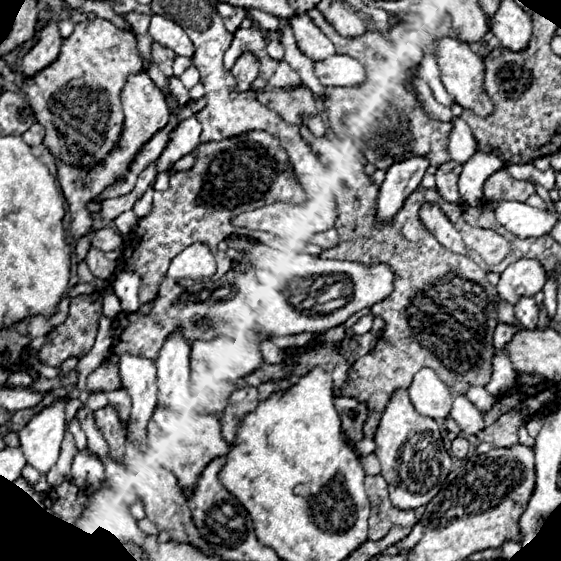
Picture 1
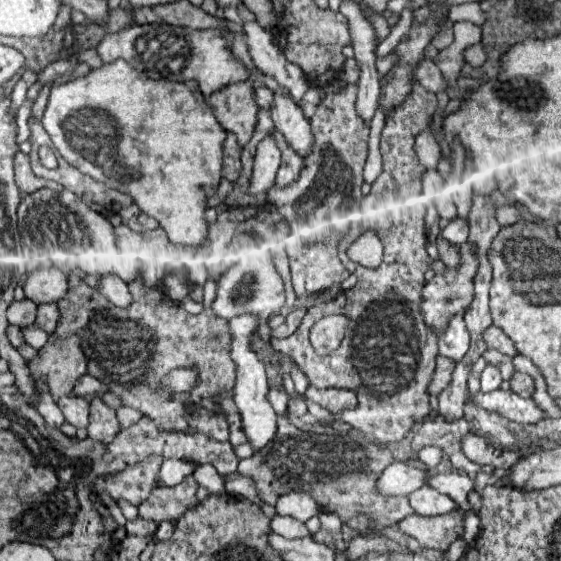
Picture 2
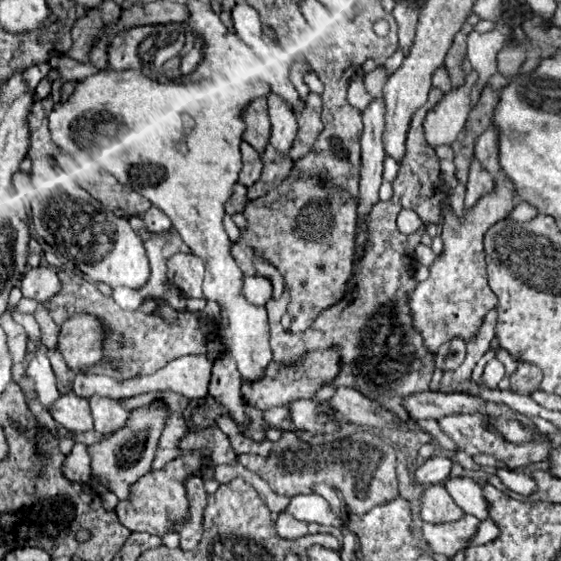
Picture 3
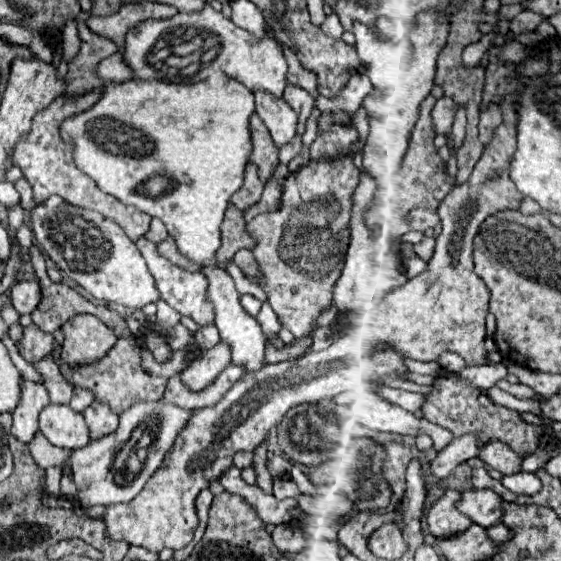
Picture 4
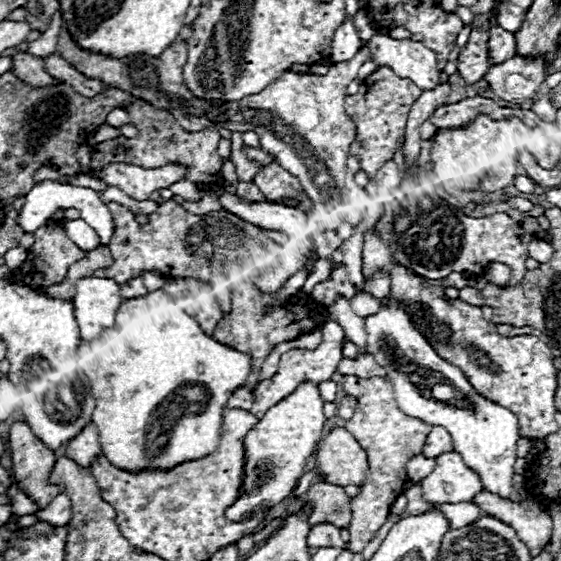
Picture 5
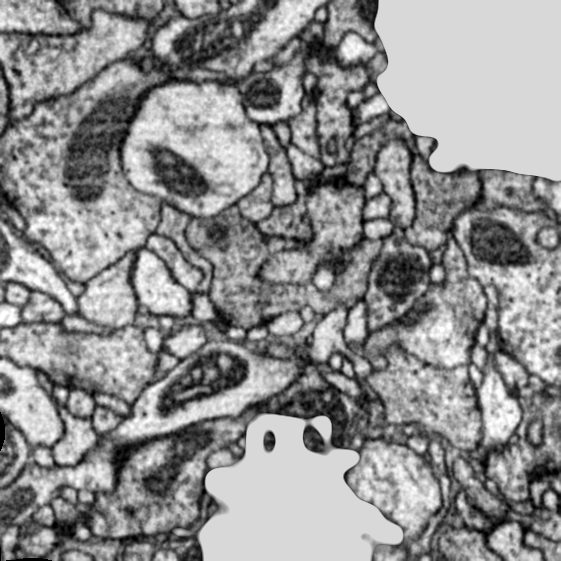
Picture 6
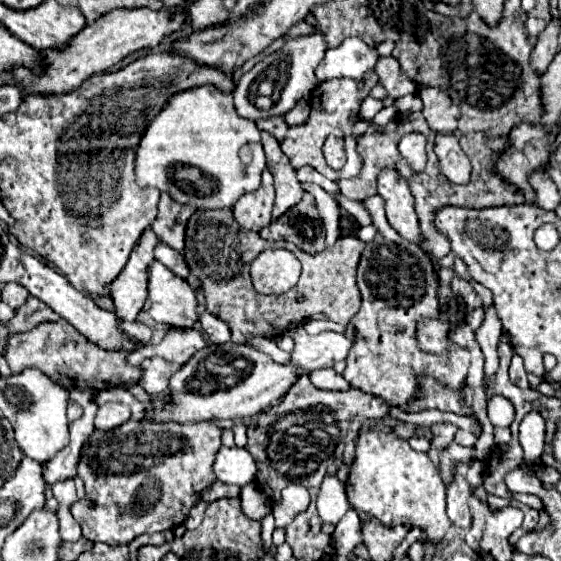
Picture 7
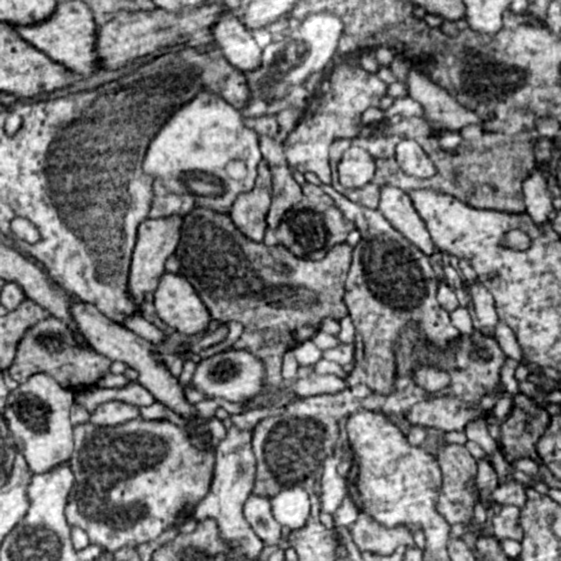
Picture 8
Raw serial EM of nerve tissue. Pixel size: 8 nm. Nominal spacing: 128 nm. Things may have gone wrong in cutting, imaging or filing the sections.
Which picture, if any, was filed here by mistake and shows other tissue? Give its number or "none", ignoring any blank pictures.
none

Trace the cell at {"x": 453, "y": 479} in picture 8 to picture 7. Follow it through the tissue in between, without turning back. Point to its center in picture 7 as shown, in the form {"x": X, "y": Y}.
{"x": 458, "y": 495}

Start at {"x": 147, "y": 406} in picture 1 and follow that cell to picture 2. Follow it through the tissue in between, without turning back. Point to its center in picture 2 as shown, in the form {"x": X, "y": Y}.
{"x": 263, "y": 43}

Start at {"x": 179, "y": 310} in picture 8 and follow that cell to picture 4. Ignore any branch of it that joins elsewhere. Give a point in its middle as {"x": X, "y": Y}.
{"x": 93, "y": 250}

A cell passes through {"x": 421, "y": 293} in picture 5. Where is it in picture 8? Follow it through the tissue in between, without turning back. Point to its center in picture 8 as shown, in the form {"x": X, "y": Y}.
{"x": 132, "y": 481}

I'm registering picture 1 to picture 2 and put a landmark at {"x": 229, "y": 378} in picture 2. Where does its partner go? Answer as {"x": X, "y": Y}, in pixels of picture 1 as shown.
{"x": 392, "y": 236}

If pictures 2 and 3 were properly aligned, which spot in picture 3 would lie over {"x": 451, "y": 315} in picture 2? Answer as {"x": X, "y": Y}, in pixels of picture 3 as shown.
{"x": 450, "y": 312}

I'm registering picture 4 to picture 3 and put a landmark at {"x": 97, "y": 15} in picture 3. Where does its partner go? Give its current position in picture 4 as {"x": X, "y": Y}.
{"x": 101, "y": 18}

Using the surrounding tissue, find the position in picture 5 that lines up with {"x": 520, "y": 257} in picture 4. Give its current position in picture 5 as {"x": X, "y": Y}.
{"x": 236, "y": 47}

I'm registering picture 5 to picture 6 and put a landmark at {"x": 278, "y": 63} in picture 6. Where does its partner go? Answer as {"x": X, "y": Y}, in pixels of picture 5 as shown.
{"x": 59, "y": 306}

